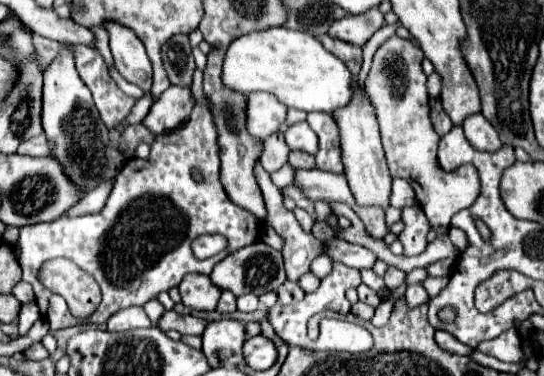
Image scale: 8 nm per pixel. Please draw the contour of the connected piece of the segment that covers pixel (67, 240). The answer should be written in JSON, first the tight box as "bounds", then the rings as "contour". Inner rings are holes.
{"bounds":[18,105,260,331],"contour":[[[196,105],[188,123],[154,139],[150,159],[128,159],[124,163],[114,179],[112,193],[102,211],[72,219],[60,217],[56,221],[22,227],[18,239],[22,249],[20,267],[24,281],[34,287],[36,303],[42,317],[50,323],[50,331],[78,325],[80,319],[70,313],[64,297],[50,293],[38,281],[38,271],[48,259],[66,257],[98,281],[102,289],[102,303],[88,323],[102,325],[116,311],[132,305],[144,305],[158,293],[176,287],[188,273],[210,275],[212,267],[226,255],[254,243],[260,233],[260,221],[250,211],[234,205],[228,199],[218,173],[220,159],[216,127],[208,107]],[[194,167],[202,171],[202,183],[192,179],[190,171]],[[202,233],[224,235],[228,239],[228,249],[204,261],[196,259],[192,255],[190,243]]]}

